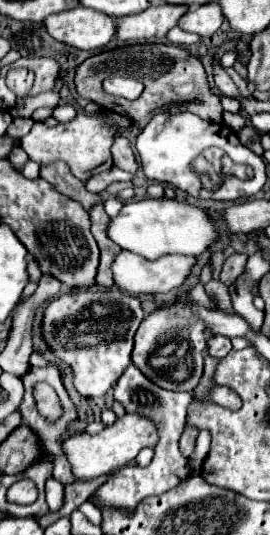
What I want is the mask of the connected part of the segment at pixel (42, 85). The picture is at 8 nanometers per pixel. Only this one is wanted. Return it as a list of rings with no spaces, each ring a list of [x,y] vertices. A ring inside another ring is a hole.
[[[39,58],[39,60],[31,60],[31,70],[35,72],[35,82],[29,96],[37,96],[53,88],[53,82],[59,74],[59,64],[51,58]]]

